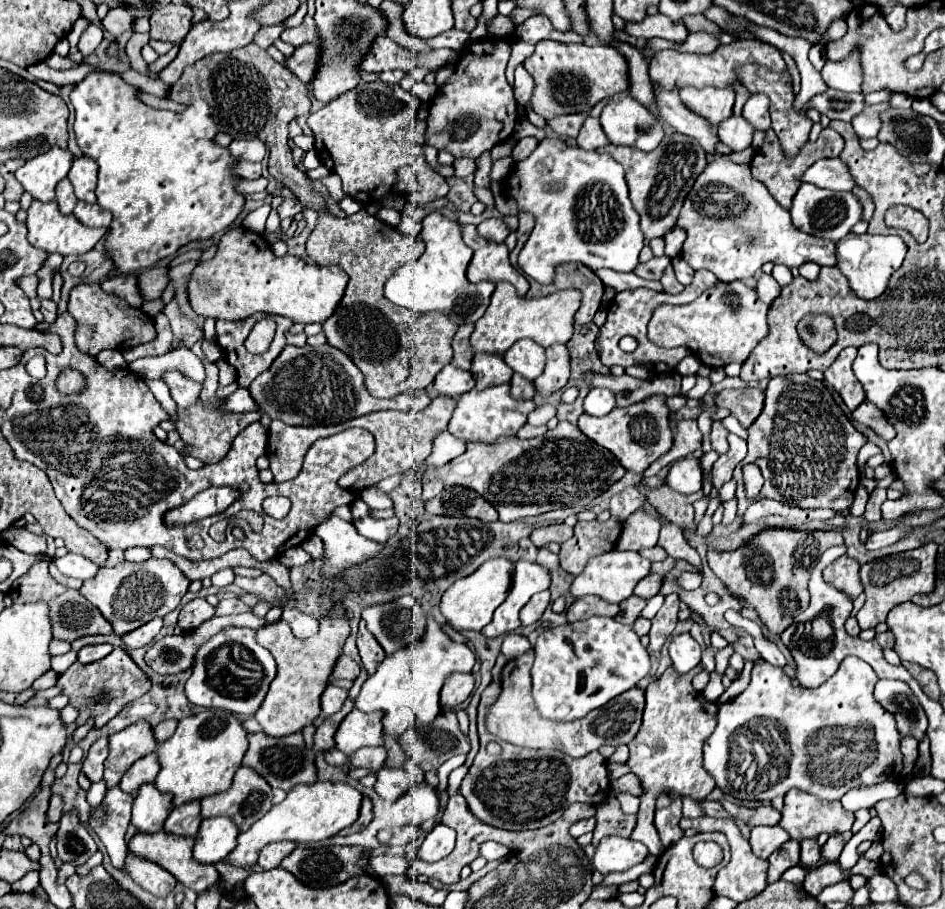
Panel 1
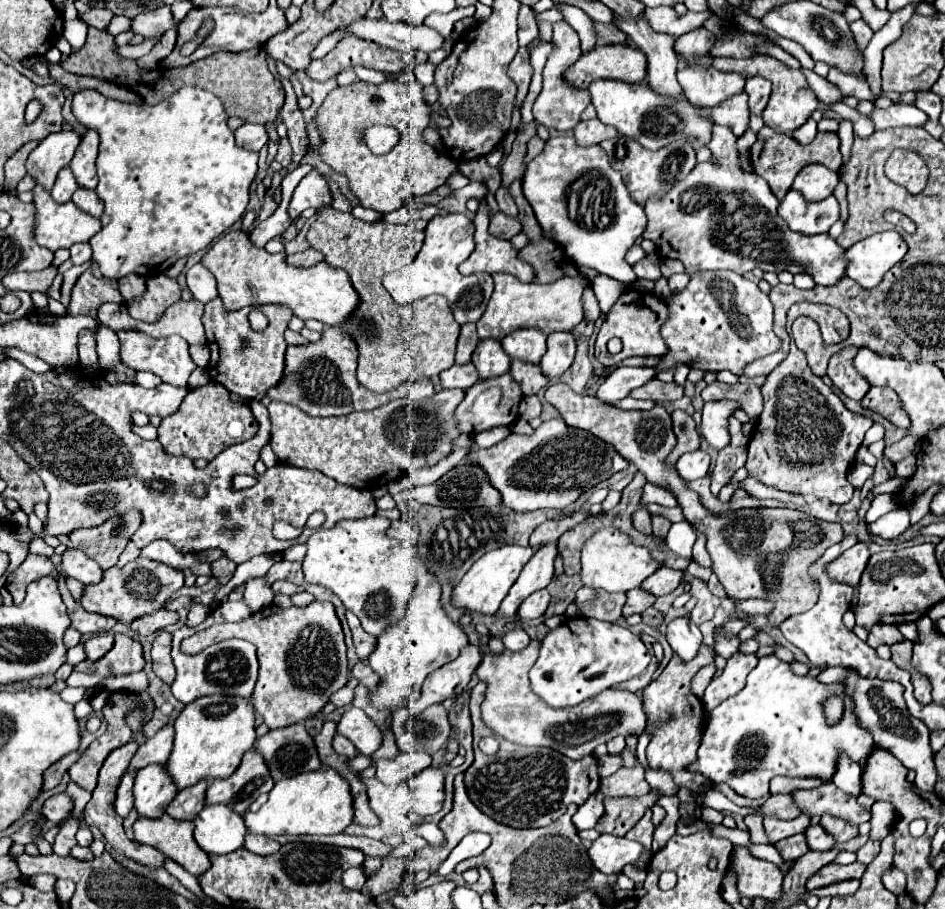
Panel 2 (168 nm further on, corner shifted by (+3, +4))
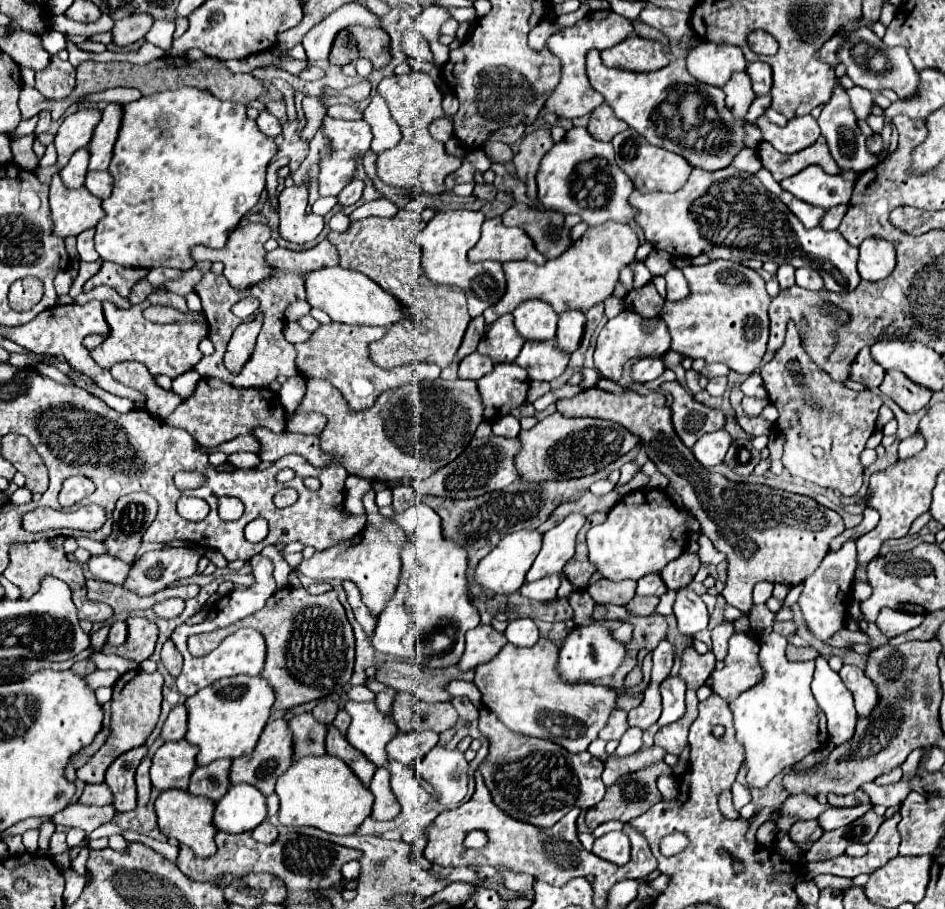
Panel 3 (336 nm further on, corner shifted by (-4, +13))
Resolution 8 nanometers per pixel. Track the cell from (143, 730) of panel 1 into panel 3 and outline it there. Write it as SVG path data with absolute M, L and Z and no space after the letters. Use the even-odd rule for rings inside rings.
M137 746L127 750L107 768L105 784L113 792L111 806L117 812L125 812L125 808L135 808L135 770L143 756L147 754L147 746Z

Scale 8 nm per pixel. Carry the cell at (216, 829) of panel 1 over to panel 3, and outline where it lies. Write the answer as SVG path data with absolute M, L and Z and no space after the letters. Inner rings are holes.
M231 786L227 794L215 804L213 826L225 834L251 832L267 816L265 796L253 786Z

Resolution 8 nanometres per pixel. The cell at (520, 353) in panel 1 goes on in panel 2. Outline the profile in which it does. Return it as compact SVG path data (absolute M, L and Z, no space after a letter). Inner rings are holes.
M524 327L520 331L512 331L502 339L504 351L512 359L522 359L528 363L540 363L546 353L546 335L532 327Z

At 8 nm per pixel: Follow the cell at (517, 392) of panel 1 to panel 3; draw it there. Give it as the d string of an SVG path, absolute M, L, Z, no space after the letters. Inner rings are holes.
M553 340L551 342L525 342L515 362L527 370L529 380L549 382L565 372L569 356L555 352Z

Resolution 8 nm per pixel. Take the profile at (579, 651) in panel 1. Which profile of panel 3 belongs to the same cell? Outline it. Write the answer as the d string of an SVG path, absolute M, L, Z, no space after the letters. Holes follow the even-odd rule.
M593 622L589 626L575 626L565 638L563 646L557 654L557 674L567 684L579 682L595 682L599 678L615 674L615 670L625 662L629 654L627 642L619 642L613 638L613 632L605 628L601 622Z

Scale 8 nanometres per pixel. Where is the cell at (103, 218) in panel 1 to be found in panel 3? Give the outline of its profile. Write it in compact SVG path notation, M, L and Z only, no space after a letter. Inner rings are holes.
M87 172L85 188L87 188L93 196L105 200L105 198L109 198L111 192L113 192L113 178L111 178L109 172Z

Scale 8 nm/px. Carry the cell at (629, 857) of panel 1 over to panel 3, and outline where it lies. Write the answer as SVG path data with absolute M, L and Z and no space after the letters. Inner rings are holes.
M623 830L619 832L609 832L601 838L595 840L593 844L593 854L597 854L599 858L607 860L607 862L613 862L617 866L623 866L629 862L629 838Z

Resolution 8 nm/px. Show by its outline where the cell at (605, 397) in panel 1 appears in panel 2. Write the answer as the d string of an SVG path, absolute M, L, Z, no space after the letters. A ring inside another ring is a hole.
M620 367L604 379L596 397L600 401L620 401L628 397L630 391L642 387L642 383L648 383L654 375L656 371L650 367Z

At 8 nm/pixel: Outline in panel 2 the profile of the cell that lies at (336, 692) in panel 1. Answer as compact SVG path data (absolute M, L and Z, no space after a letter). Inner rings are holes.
M342 687L342 689L338 689L338 691L332 695L330 701L332 701L336 707L346 707L346 705L352 703L352 699L354 699L354 691L352 691L350 687Z

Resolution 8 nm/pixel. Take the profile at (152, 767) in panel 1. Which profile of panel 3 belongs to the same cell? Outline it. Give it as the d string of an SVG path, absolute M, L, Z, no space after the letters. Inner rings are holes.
M179 704L169 712L159 738L163 742L179 742L185 736L185 732L187 732L187 708Z

